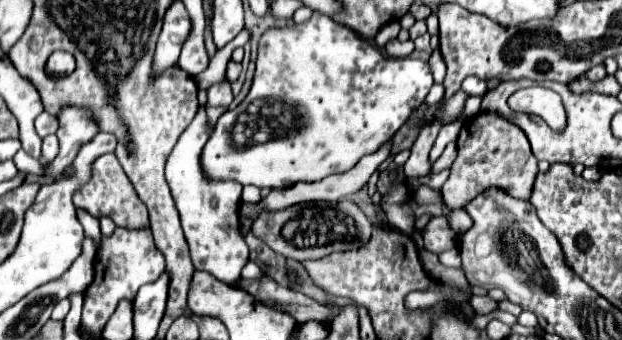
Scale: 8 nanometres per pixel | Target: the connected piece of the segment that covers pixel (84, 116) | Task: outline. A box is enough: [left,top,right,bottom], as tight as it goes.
[42,108,98,178]

